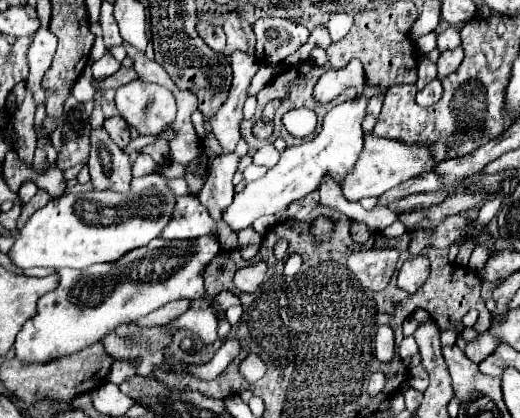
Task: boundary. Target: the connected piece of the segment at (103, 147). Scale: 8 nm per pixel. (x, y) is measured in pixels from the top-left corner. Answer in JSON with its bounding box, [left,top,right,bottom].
[88,127,132,193]

